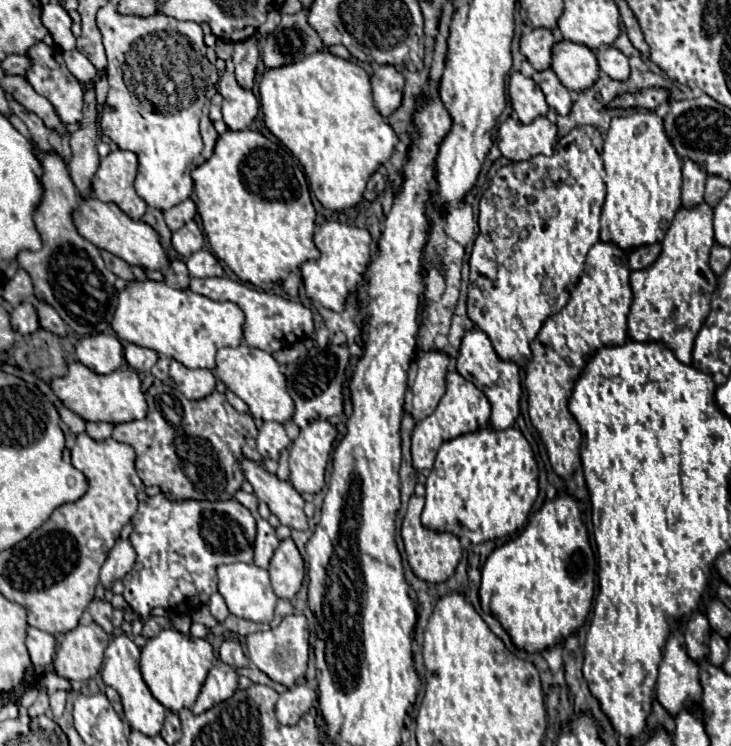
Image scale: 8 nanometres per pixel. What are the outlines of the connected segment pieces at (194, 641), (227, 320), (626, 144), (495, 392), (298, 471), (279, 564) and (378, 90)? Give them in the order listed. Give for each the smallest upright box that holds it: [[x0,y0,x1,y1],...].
[[140,628,214,712],[112,278,244,368],[600,112,682,250],[458,328,522,430],[290,420,336,494],[268,538,304,600],[370,66,404,118]]

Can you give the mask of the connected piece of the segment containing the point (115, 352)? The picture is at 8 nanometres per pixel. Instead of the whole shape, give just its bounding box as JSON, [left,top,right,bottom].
[76,334,124,374]

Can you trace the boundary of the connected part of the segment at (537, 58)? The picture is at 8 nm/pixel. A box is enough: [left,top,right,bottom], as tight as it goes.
[520,28,554,70]

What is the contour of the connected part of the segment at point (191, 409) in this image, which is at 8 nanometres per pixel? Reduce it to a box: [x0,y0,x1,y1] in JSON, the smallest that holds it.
[112,384,260,500]

